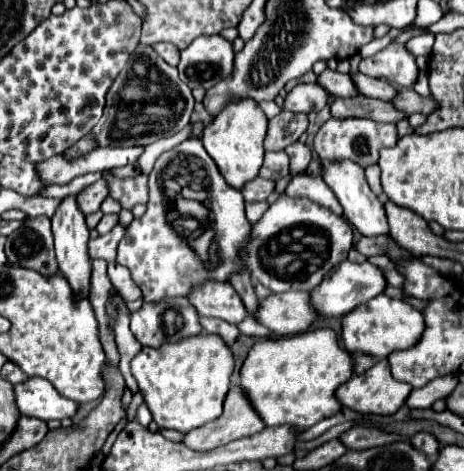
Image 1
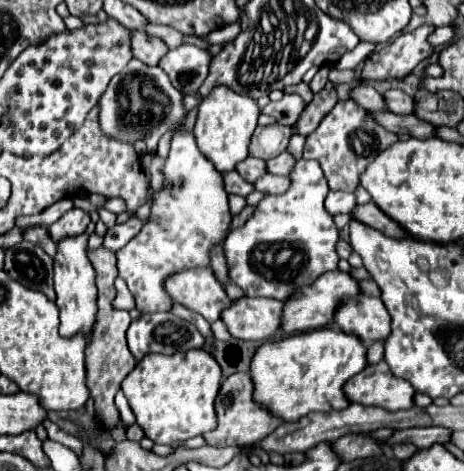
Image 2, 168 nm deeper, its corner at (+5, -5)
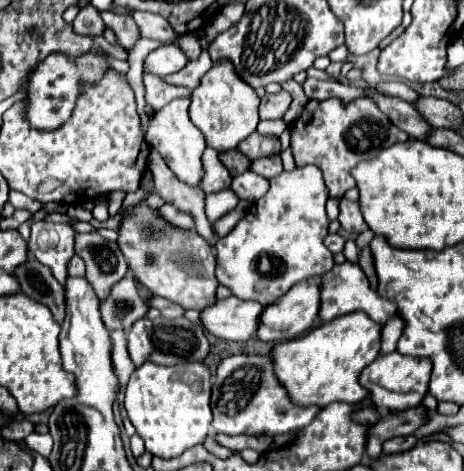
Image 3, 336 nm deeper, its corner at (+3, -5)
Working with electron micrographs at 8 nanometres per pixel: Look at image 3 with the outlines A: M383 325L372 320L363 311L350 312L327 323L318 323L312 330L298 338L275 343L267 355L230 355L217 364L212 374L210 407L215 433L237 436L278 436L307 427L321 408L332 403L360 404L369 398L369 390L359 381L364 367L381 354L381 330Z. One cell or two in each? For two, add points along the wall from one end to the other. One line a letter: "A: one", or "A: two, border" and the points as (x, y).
A: two, border (270, 354), (273, 372), (285, 388), (287, 396), (302, 406), (315, 404), (320, 408)

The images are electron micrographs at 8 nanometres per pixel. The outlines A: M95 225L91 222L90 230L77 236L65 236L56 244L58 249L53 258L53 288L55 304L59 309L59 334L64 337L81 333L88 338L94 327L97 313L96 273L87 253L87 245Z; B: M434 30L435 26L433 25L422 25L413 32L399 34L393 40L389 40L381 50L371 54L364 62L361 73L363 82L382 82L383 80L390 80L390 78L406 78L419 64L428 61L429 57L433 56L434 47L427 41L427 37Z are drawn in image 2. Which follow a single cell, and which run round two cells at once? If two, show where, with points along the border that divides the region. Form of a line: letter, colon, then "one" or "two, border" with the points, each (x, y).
A: one
B: one

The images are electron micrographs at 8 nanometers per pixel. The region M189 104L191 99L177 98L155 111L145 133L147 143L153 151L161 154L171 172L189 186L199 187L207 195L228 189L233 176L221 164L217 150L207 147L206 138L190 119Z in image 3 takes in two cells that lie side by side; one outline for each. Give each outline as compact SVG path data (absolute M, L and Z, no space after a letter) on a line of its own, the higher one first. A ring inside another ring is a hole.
M177 98L169 104L155 111L148 122L145 137L149 147L161 154L163 160L170 167L171 172L189 186L199 187L204 167L201 162L203 152L206 151L206 138L190 119L189 98Z
M206 147L206 151L202 155L201 162L204 171L199 188L207 195L228 189L232 183L233 176L228 172L224 164L221 164L218 154L214 148Z

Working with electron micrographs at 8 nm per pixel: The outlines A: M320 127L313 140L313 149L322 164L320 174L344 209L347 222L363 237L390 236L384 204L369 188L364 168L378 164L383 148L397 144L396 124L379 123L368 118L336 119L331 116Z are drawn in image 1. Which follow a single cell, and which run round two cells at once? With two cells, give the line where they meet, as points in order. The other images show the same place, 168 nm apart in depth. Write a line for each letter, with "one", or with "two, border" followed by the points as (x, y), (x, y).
A: two, border (320, 159), (325, 158), (335, 161), (348, 159), (364, 167)

